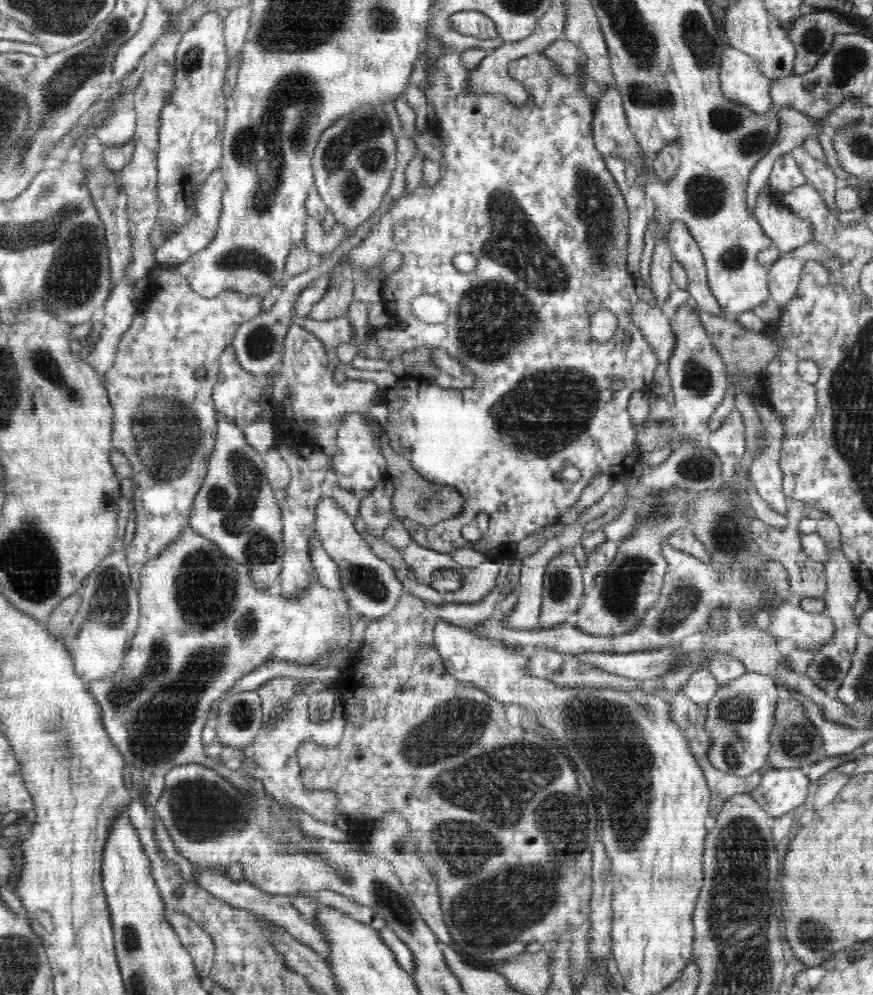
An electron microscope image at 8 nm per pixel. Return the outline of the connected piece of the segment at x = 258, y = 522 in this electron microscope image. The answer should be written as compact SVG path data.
M217 412L215 445L207 473L188 519L189 527L216 543L233 561L248 565L254 586L272 596L282 596L280 574L284 556L281 507L264 474L262 454L254 450L239 426Z

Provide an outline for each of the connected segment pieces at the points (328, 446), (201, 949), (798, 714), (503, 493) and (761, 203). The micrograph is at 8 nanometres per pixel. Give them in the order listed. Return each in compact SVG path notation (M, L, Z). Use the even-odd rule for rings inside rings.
M293 323L284 337L284 354L280 365L284 381L291 393L294 420L305 420L306 424L315 426L316 444L327 454L336 454L337 433L341 428L342 418L348 412L368 411L372 401L381 393L377 384L370 381L346 380L336 383L333 378L332 365L327 357L324 344L313 332Z
M170 914L168 920L180 942L192 957L197 974L201 978L209 977L215 956L214 941L210 934L186 914Z
M784 696L775 706L775 721L769 741L771 747L767 756L767 768L805 770L808 764L818 762L820 756L825 754L820 733L807 718L803 706L797 700Z
M432 37L426 40L424 45L425 56L427 56L427 76L428 87L425 88L425 95L429 102L429 108L433 108L437 118L438 134L443 159L440 162L440 180L433 186L422 182L422 186L416 192L409 192L405 188L402 196L388 208L388 212L382 216L382 220L372 228L371 233L352 251L345 253L345 260L339 259L338 263L345 262L351 268L356 269L359 274L370 272L374 266L380 266L388 252L398 250L402 254L402 264L399 269L392 273L381 284L381 300L392 316L394 323L406 322L406 328L399 327L379 327L371 329L368 340L378 343L379 350L384 351L382 359L390 361L402 353L414 350L418 347L439 348L448 351L450 356L458 360L466 369L475 375L475 383L472 389L468 389L461 384L457 387L441 388L436 383L427 380L416 379L408 384L399 381L396 386L385 389L386 407L388 407L388 424L384 430L388 436L389 447L398 454L406 457L416 471L429 481L438 484L452 485L464 498L465 508L454 518L442 520L436 526L426 528L417 522L403 520L404 528L411 536L411 540L416 544L435 550L436 552L451 553L456 548L471 548L476 552L481 552L486 557L514 558L516 555L516 545L526 536L534 534L544 526L559 523L559 519L566 509L575 507L580 501L582 490L592 482L595 475L606 472L613 472L614 467L625 464L626 456L640 454L640 448L636 444L639 430L633 423L628 411L629 399L637 391L644 390L646 386L652 386L655 378L656 368L659 361L653 348L642 336L640 329L629 320L629 312L633 304L639 301L636 292L636 277L627 269L627 242L629 237L629 212L625 203L624 195L619 186L614 181L614 177L604 162L602 154L596 150L593 141L593 114L595 106L581 91L579 79L576 74L564 75L557 71L558 64L546 58L542 52L532 53L520 58L511 60L508 66L508 74L517 83L521 83L529 95L524 108L516 108L505 98L506 94L492 93L478 95L478 93L468 93L464 86L464 71L460 70L459 56L456 51L444 49L444 45L438 39ZM460 252L468 252L476 257L477 267L471 272L461 272L454 268L452 258ZM420 294L431 294L440 297L450 307L447 319L438 324L430 324L421 321L411 308L411 302ZM599 308L608 308L618 316L618 328L611 339L606 342L598 342L592 338L589 326L591 316ZM629 334L631 341L624 345L624 336ZM614 380L621 380L624 388L616 393L612 393L612 383ZM568 466L576 466L580 470L580 478L575 483L566 481L562 477L562 472ZM480 512L486 512L489 516L488 532L476 542L468 541L462 537L462 528L466 524L474 523Z
M759 194L756 202L753 210L755 219L760 223L764 234L773 240L773 243L780 250L780 254L787 255L794 251L795 248L800 248L804 244L811 242L813 233L811 224L807 220L797 216L797 214L794 214L787 207L787 204L781 205L772 197L767 197L764 194Z

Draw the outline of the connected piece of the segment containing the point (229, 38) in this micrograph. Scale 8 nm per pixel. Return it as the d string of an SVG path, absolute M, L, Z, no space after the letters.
M244 4L240 8L229 11L224 19L224 38L227 59L230 61L236 54L241 54L243 42L246 40L252 16L251 5Z

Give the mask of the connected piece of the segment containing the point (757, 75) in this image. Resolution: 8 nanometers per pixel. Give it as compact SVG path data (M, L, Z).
M732 46L723 50L719 79L723 95L735 103L746 105L758 114L773 107L770 96L772 79L764 76L756 61L745 52Z

